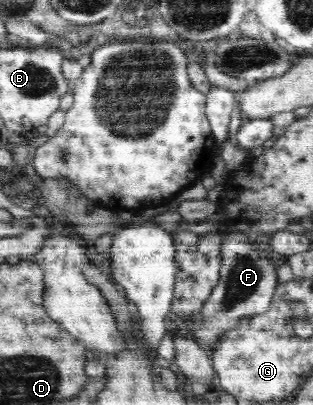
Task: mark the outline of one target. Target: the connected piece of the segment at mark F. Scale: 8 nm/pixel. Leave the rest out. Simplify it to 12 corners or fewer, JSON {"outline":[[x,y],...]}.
{"outline":[[232,233],[218,285],[174,333],[209,351],[271,306],[277,268]]}

